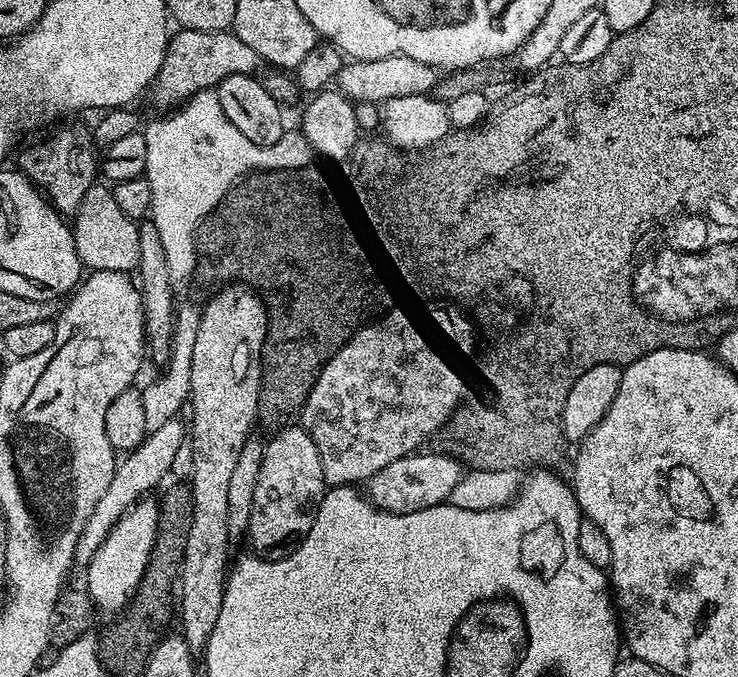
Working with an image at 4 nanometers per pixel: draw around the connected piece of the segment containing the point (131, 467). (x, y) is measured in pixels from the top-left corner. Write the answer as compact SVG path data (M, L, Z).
M183 419L167 420L162 422L162 426L151 429L145 435L144 441L141 442L133 452L127 453L117 463L114 470L114 478L110 478L110 486L106 489L106 494L98 498L98 506L90 514L86 522L84 532L78 538L76 543L76 560L87 562L92 559L98 546L110 534L110 530L136 504L137 500L147 497L151 488L156 488L160 484L160 479L167 474L172 468L172 463L176 460L176 455L180 452L180 447L186 444L186 424Z

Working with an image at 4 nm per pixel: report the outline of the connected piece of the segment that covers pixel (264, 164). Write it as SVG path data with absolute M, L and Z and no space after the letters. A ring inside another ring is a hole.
M215 90L199 92L184 101L175 110L160 114L157 120L143 125L142 131L146 138L146 170L144 175L150 182L152 195L152 210L150 223L158 230L158 238L162 242L162 251L166 253L166 267L170 270L170 282L174 286L184 284L198 268L198 253L196 250L196 229L208 215L224 200L224 195L231 190L233 184L250 172L257 170L294 170L307 168L316 158L315 150L307 142L303 131L292 128L285 129L282 138L270 146L258 146L241 134L226 118L222 111L222 102L218 102Z

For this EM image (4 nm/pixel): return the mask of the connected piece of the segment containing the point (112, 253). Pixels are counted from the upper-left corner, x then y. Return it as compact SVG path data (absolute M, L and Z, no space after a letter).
M97 182L85 187L80 196L80 205L76 208L76 221L70 227L78 258L85 269L92 272L127 272L131 273L139 265L137 221L126 218L126 214L114 202L111 187Z

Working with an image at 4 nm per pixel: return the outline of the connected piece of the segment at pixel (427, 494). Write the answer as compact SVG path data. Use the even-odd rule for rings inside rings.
M420 450L390 462L390 466L382 466L378 474L366 481L366 496L376 508L393 512L395 516L414 514L430 506L441 506L451 497L454 486L458 486L461 480L460 468L461 461L455 455L431 456L428 450Z

